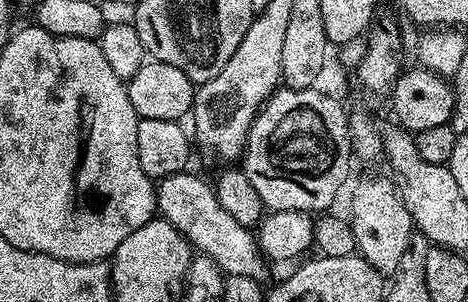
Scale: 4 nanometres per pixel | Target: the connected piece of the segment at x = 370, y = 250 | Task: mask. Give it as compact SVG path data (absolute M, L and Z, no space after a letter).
M386 175L371 176L368 180L359 180L355 189L351 192L351 214L349 214L350 227L355 239L355 247L358 255L364 256L380 274L390 274L397 270L397 262L401 262L401 254L405 252L405 246L409 242L413 231L411 215L405 210L403 199L395 190L394 184Z

